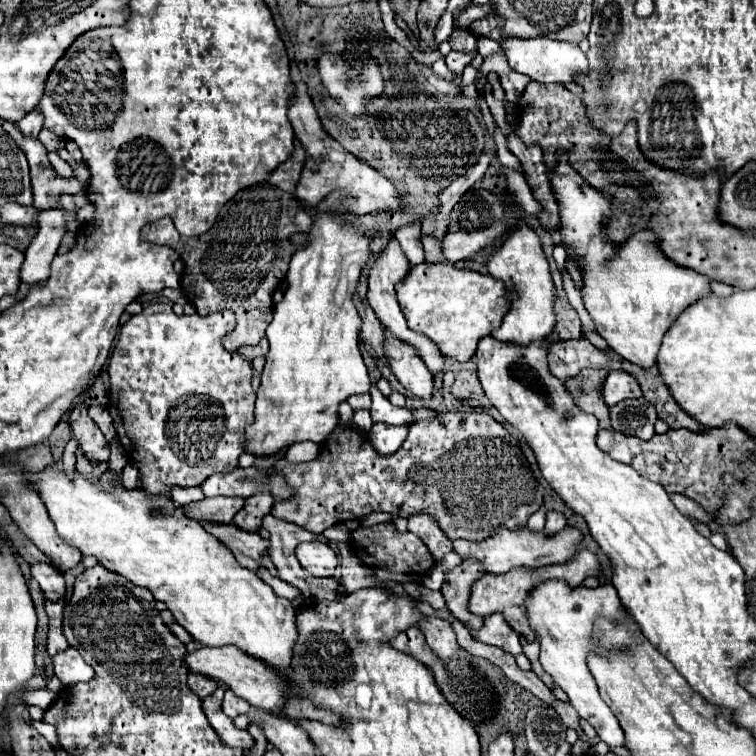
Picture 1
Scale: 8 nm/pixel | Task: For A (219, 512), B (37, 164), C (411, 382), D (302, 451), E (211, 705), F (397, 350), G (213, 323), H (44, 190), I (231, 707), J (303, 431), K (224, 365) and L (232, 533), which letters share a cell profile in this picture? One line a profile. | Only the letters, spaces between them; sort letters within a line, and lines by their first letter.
A
B H
C F
D
E
G K
I
J
L

